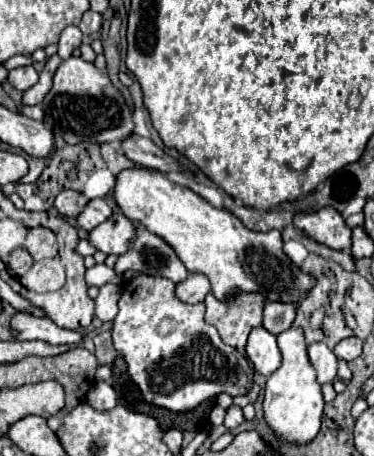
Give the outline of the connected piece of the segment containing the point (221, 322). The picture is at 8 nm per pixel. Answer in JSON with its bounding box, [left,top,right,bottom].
[205,292,265,350]

